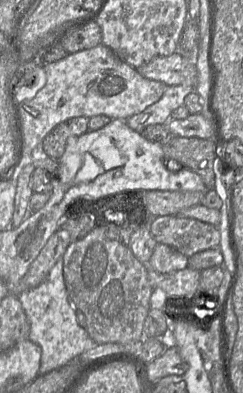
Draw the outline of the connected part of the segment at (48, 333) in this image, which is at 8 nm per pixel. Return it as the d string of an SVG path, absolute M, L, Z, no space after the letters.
M63 259L57 261L47 279L39 286L18 294L30 325L29 339L41 348L39 375L66 365L96 344L82 328L76 318L76 311L70 303L63 275Z

